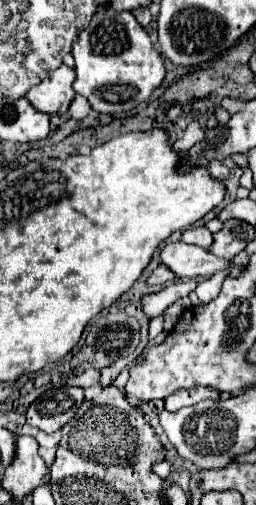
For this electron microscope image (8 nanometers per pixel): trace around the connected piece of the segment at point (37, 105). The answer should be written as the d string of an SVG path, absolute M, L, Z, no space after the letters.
M60 65L56 71L50 71L40 85L28 89L26 97L34 105L34 109L46 113L46 115L62 115L68 111L72 99L74 99L74 71L66 65Z

